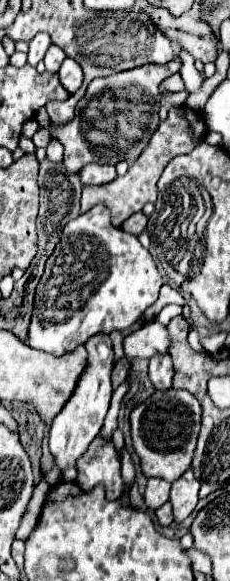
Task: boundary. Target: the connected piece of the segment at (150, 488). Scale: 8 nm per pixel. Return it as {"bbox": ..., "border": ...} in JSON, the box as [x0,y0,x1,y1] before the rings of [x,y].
{"bbox":[145,479,171,509],"border":[[[149,479],[145,489],[145,505],[149,509],[159,509],[165,501],[169,501],[169,489],[171,489],[171,483],[163,479]]]}

